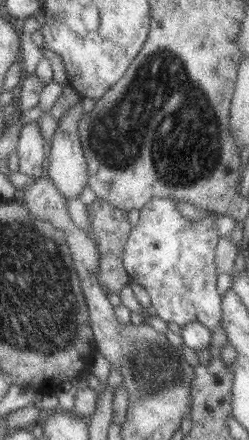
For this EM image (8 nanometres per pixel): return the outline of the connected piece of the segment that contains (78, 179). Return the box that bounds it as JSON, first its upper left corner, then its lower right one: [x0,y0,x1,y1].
[48,100,89,199]

